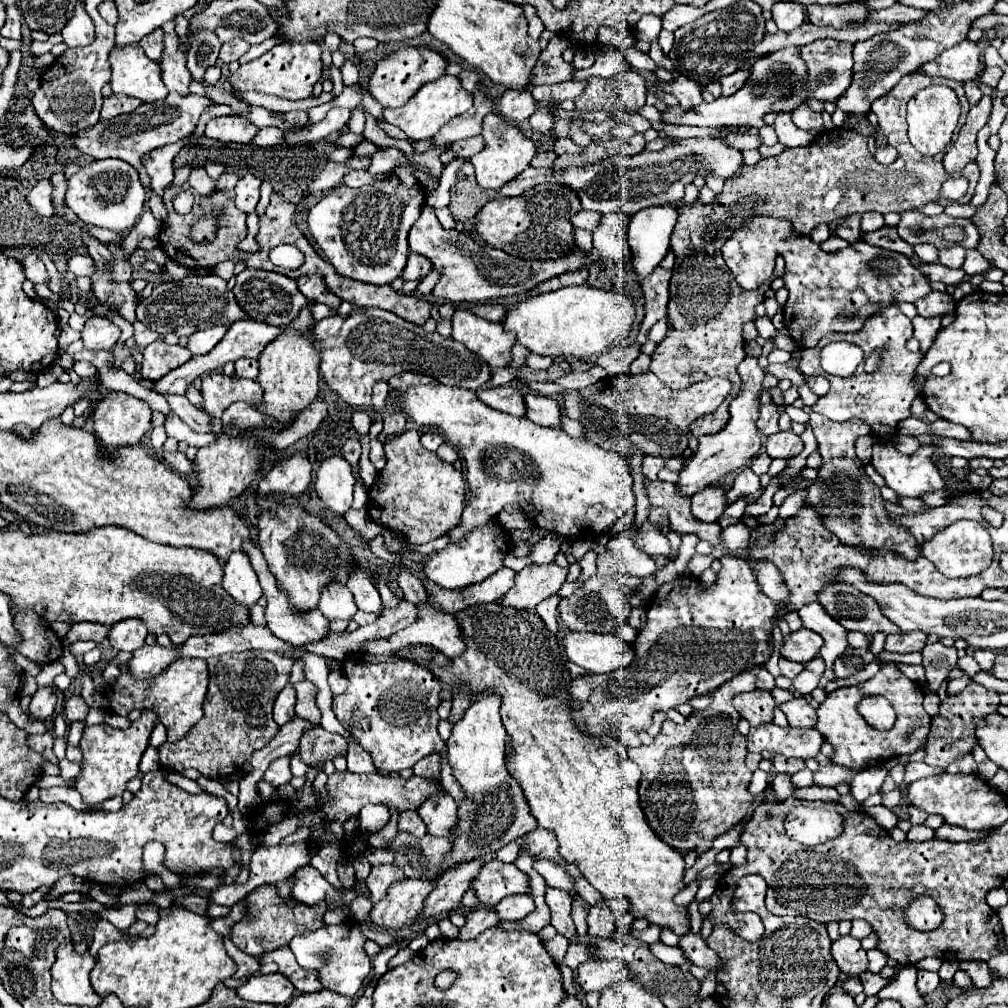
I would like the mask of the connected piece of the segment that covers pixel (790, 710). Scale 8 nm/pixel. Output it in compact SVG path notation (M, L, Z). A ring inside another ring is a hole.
M796 697L788 703L782 703L780 709L786 715L790 727L814 727L816 725L816 711L804 697Z

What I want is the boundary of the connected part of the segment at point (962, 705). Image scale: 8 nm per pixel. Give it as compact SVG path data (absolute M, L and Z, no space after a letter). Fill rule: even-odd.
M968 683L960 693L948 695L946 699L942 699L938 715L932 717L932 727L930 727L930 735L928 735L928 743L926 743L924 761L934 767L936 765L948 767L952 763L952 759L972 753L972 747L976 745L976 737L974 737L976 721L994 711L998 711L998 693L986 689L978 683Z

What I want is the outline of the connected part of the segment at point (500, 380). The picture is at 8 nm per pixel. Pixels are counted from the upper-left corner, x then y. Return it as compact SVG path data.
M508 367L502 369L492 369L492 379L488 383L488 387L496 387L496 385L508 385L514 379L512 371Z

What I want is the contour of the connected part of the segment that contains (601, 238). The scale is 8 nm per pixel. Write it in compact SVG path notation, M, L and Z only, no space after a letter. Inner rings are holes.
M622 211L602 215L600 225L594 229L596 251L604 259L614 259L614 261L622 261L630 257L630 245L626 243L626 231L628 231L628 223L624 221Z

